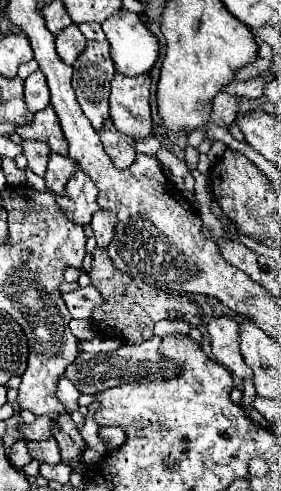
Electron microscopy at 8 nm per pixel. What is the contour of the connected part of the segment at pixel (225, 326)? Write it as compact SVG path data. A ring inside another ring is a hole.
M224 315L210 317L210 321L206 323L206 331L208 331L210 345L212 345L212 357L222 367L226 367L234 377L238 377L238 379L252 377L252 369L244 363L238 341L236 341L238 323Z

